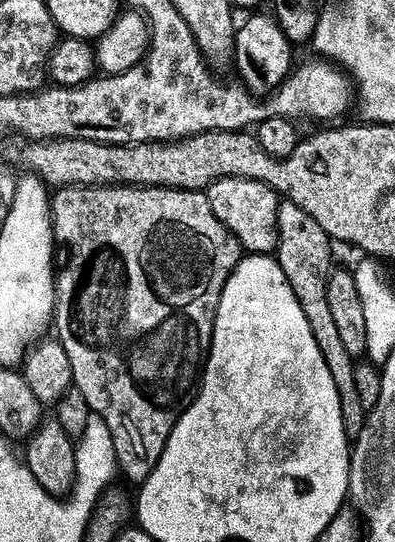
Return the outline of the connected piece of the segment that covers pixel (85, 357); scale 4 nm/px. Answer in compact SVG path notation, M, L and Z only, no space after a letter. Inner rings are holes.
M64 187L54 192L51 201L51 221L55 224L55 242L67 247L71 247L71 260L67 263L67 268L62 268L61 274L57 279L58 295L55 305L54 326L59 326L57 338L59 344L65 349L65 353L69 353L69 362L73 365L73 377L75 378L74 388L81 391L85 401L91 406L92 412L103 418L105 425L109 425L109 433L113 433L113 441L115 442L115 461L120 472L127 474L127 479L134 485L141 485L153 473L153 469L157 465L157 461L161 461L161 453L165 453L165 445L169 441L169 437L173 433L173 429L177 425L177 421L187 411L188 405L191 404L193 396L196 394L199 380L203 373L203 364L207 361L207 353L211 349L211 338L213 337L213 329L215 328L215 318L217 317L217 305L221 305L221 293L225 289L225 285L229 281L229 277L234 273L235 266L239 264L240 259L244 258L245 252L240 247L237 237L233 237L233 233L229 233L229 229L225 229L225 225L221 225L221 221L217 221L217 217L213 217L213 205L209 205L209 197L201 191L182 191L181 189L169 189L168 187Z

